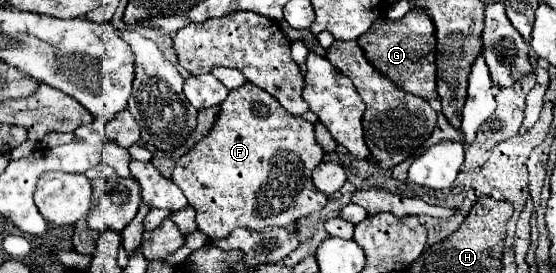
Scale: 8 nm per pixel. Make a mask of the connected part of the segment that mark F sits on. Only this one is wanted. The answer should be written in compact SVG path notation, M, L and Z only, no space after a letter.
M250 82L232 90L220 108L220 116L210 134L178 160L172 174L172 182L184 192L188 204L196 210L196 224L202 234L212 240L222 240L234 228L250 228L258 232L260 228L282 226L288 230L298 218L326 206L326 194L318 192L312 182L312 172L316 164L322 162L324 150L316 142L314 126L308 120L288 114L274 96Z

